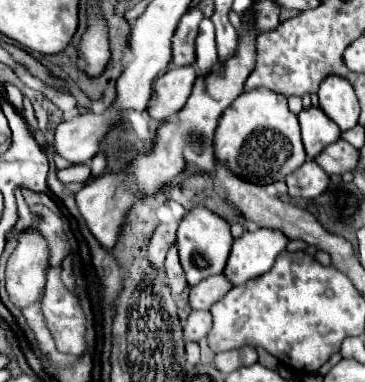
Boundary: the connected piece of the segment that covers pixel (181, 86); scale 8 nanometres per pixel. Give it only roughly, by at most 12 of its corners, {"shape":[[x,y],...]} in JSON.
{"shape":[[193,66],[169,68],[153,84],[155,122],[179,112],[195,82]]}

